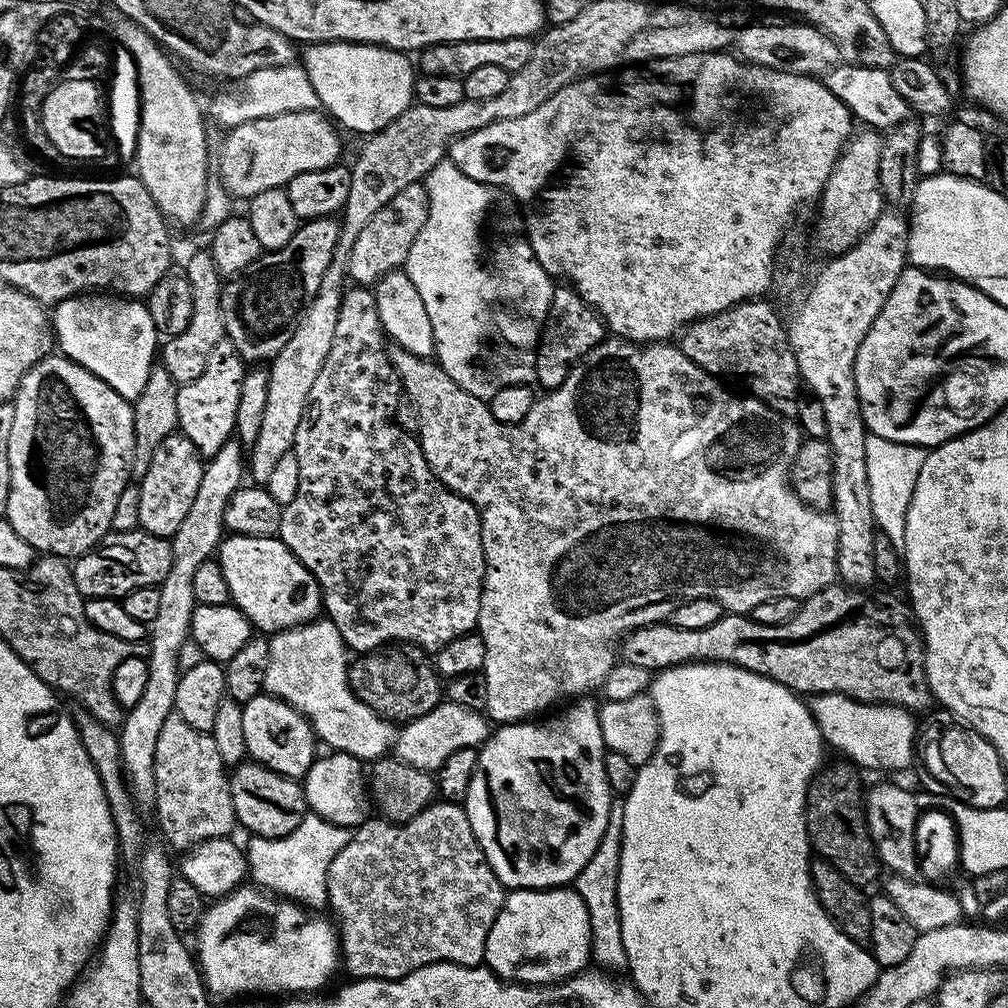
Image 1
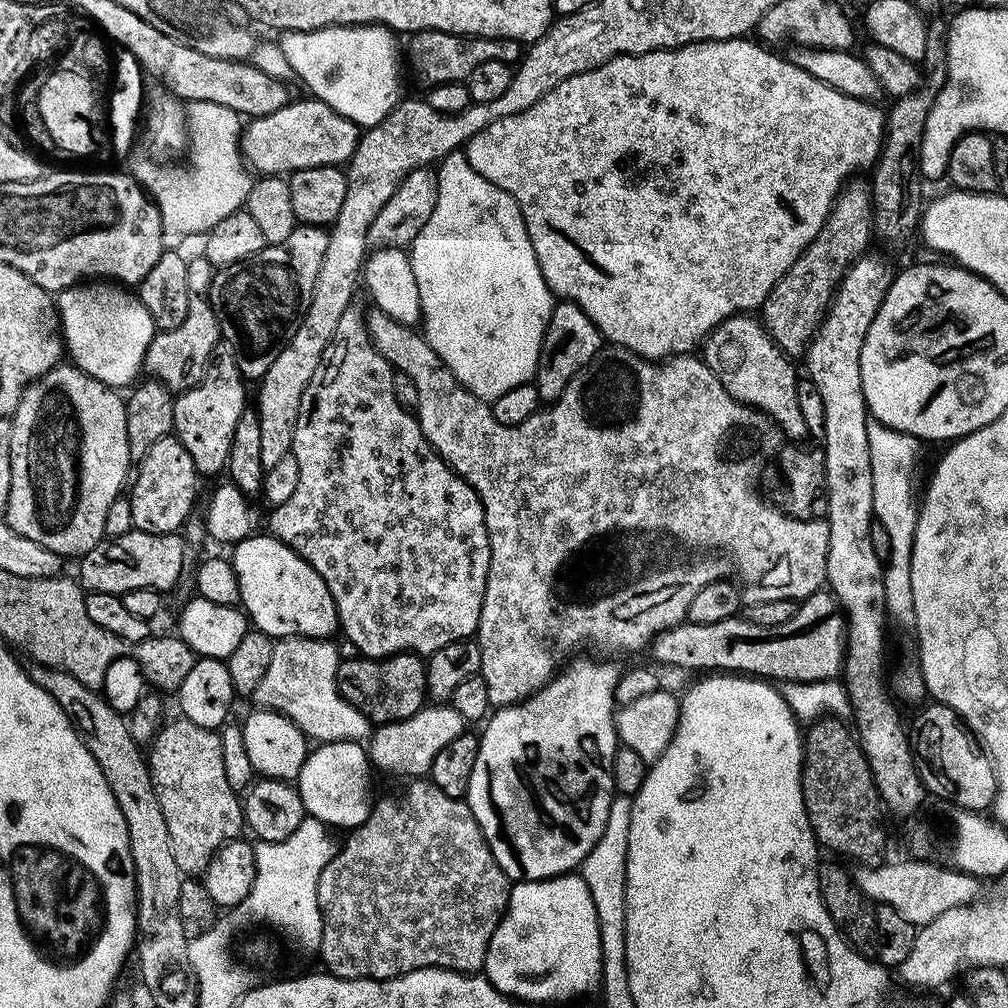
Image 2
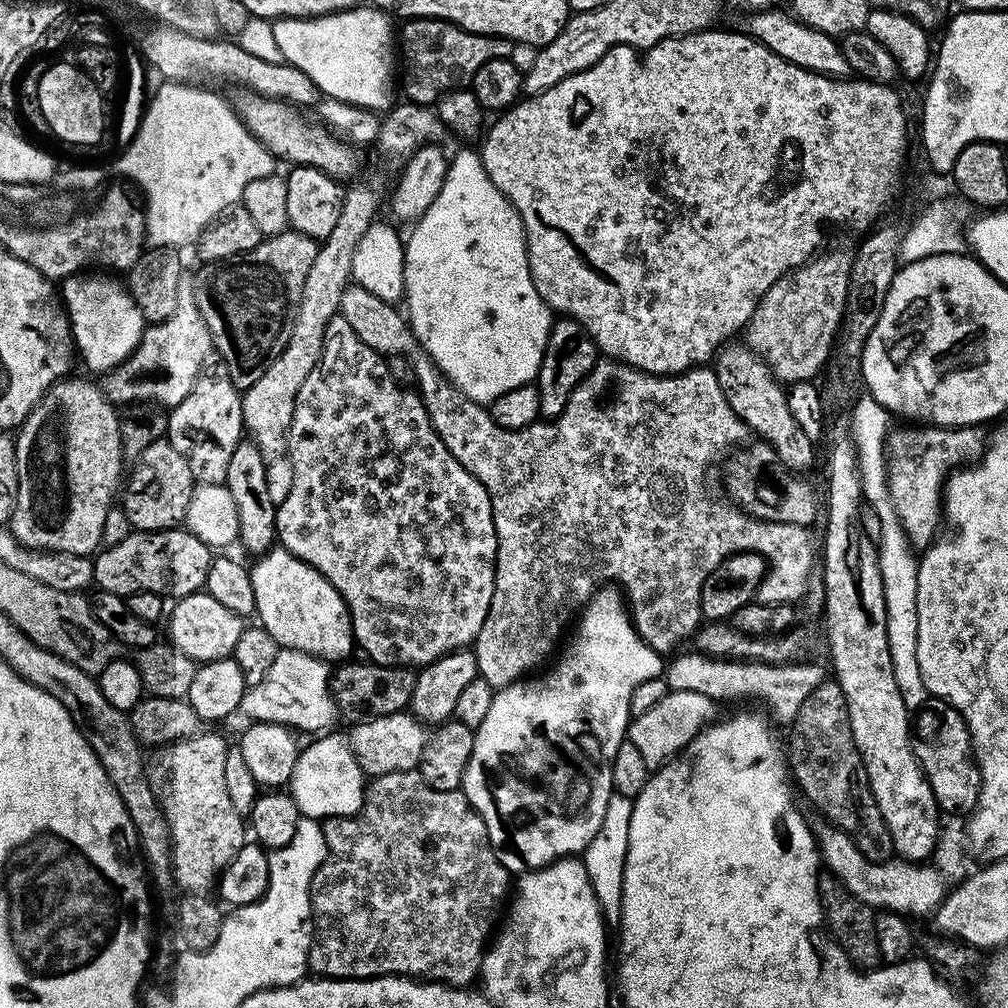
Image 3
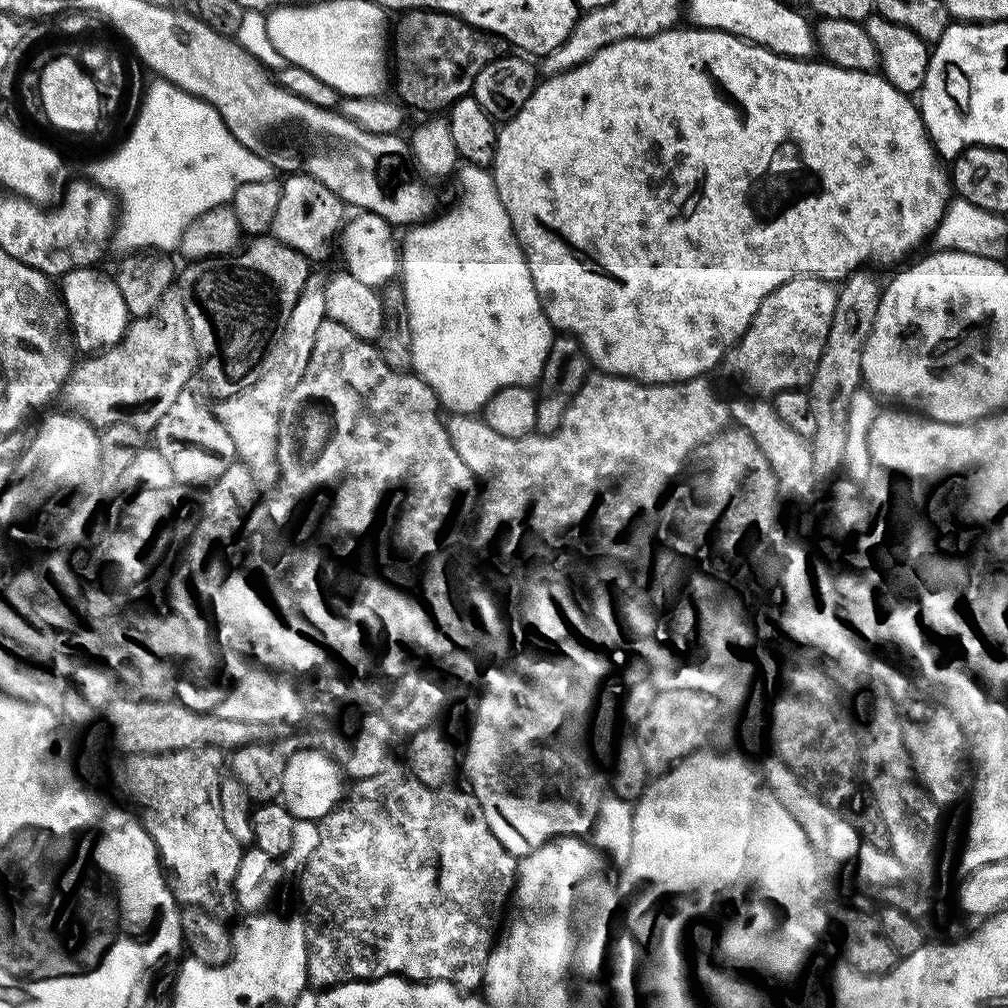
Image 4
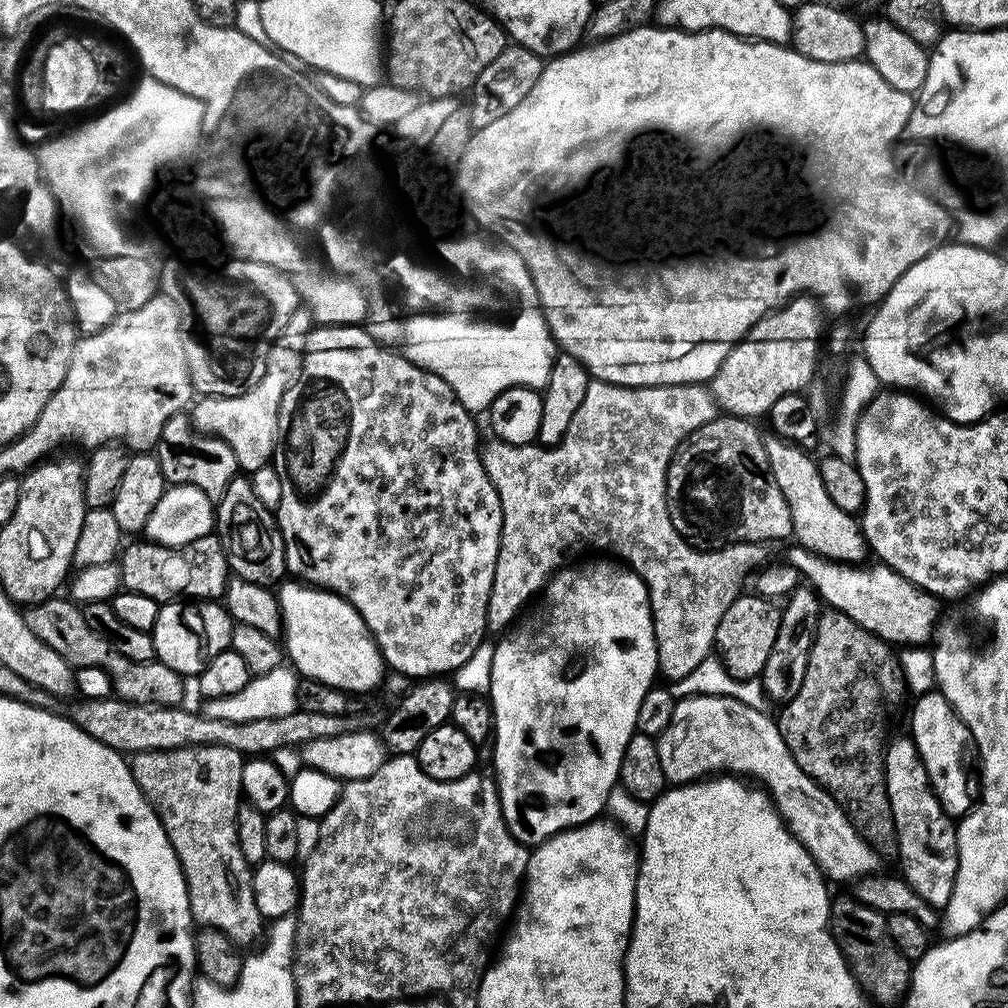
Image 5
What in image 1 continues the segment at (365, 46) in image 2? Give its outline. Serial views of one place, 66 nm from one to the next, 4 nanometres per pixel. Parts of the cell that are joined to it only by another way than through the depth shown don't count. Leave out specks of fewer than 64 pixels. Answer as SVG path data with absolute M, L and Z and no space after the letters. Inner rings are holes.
M337 40L332 44L310 44L303 51L304 73L310 78L327 115L337 125L345 124L352 132L371 134L382 130L382 126L394 122L394 118L398 118L398 114L402 114L402 110L406 110L414 103L417 73L414 71L413 61L411 64L408 61L411 59L403 52L383 48L380 44L347 44Z

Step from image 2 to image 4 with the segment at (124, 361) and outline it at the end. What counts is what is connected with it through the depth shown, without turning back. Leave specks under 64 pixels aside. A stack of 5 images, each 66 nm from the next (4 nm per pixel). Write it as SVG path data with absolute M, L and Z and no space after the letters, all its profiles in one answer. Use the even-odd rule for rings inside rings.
M96 266L71 268L62 277L62 299L68 307L68 318L74 337L74 344L81 353L92 354L119 342L130 323L126 302L122 290L118 290L115 279Z

